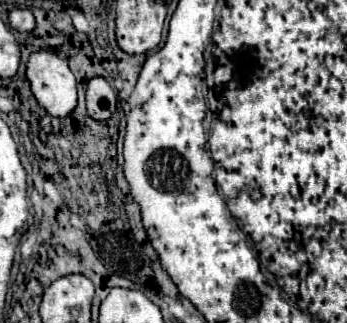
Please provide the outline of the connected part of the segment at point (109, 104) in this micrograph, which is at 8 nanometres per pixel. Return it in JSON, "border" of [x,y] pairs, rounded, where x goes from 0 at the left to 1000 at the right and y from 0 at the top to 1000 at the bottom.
{"border":[[[274,235],[251,254],[251,347],[274,372],[308,372],[337,334],[331,279],[303,241]]]}

